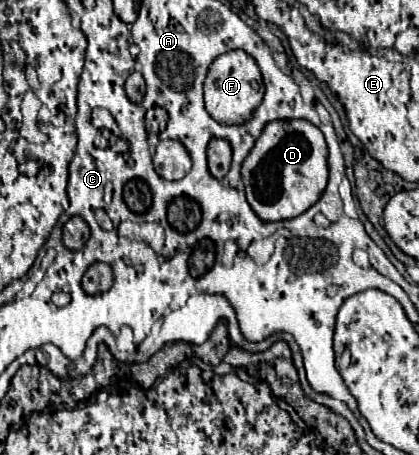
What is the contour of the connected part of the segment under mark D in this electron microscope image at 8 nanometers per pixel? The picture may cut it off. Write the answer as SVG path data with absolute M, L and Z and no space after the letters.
M307 119L269 121L243 161L247 201L263 221L283 221L307 211L327 187L327 145L319 127Z

